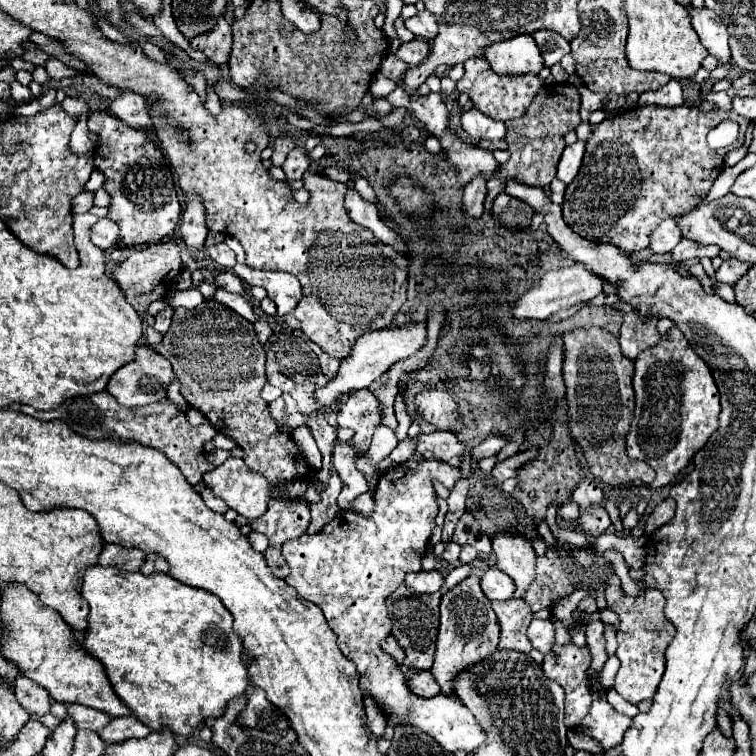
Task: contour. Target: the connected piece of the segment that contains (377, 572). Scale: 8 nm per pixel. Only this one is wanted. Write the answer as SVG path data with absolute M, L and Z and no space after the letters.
M412 455L410 461L380 477L374 493L376 511L372 517L364 517L356 511L338 511L338 517L316 535L302 535L296 541L284 543L282 553L290 567L286 583L292 585L302 599L322 609L330 629L338 637L336 643L340 651L356 665L360 673L360 689L368 689L368 693L372 693L372 697L376 697L376 701L380 701L384 709L388 709L390 727L396 727L396 721L408 721L408 725L416 725L418 729L434 737L446 751L464 749L466 753L472 753L472 749L476 749L476 745L484 741L484 731L480 729L480 725L476 725L472 713L468 713L468 709L464 709L464 705L460 705L460 701L454 697L436 695L424 701L422 697L412 695L404 685L404 675L398 671L396 661L380 647L380 641L386 639L392 629L392 621L386 611L386 597L392 593L392 589L396 589L396 585L404 581L406 573L416 573L422 569L420 561L426 555L430 533L436 525L434 519L438 513L438 505L432 479L438 479L442 485L452 489L454 483L460 479L460 469L450 467L442 461L424 461L422 455Z

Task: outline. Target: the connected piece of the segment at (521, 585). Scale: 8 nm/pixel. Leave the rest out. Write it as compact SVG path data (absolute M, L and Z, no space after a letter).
M498 531L492 535L492 547L496 553L496 567L514 579L514 597L522 599L534 579L536 555L532 543L516 531Z

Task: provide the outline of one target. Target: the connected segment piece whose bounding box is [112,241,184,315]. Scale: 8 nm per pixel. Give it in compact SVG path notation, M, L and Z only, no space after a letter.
M166 241L160 245L144 245L144 249L134 249L132 255L116 267L112 273L112 279L120 285L120 289L126 295L126 301L144 315L152 301L164 299L170 291L174 279L182 273L182 259L180 259L180 247L174 241Z

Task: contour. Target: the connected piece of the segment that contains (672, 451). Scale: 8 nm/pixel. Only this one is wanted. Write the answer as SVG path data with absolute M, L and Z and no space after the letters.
M670 329L656 349L638 355L634 363L634 393L636 411L626 435L628 457L646 461L656 471L652 487L670 485L716 431L720 395L714 377L710 367L692 353L680 331Z

